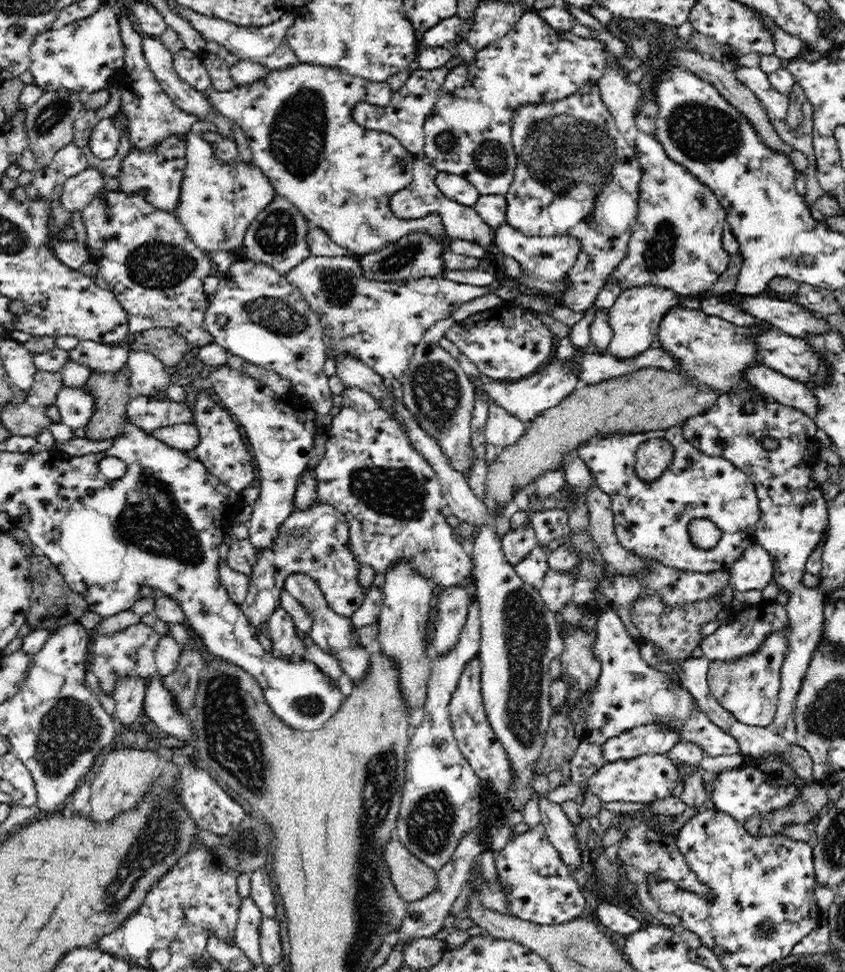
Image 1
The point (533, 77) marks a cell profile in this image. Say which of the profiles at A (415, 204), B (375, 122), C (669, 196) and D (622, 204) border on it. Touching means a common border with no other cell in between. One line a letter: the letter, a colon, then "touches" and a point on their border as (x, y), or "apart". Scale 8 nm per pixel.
A: touches (430, 162)
B: touches (425, 122)
C: touches (607, 56)
D: touches (534, 103)

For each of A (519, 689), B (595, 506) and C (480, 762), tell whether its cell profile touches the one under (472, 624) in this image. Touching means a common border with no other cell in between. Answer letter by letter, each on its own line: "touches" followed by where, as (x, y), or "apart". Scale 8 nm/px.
A: touches (479, 626)
B: apart
C: touches (451, 721)

